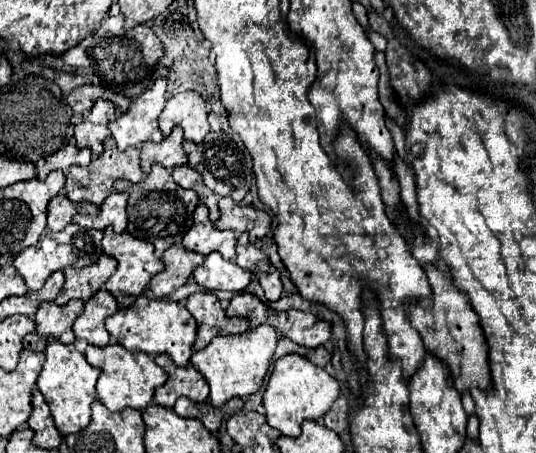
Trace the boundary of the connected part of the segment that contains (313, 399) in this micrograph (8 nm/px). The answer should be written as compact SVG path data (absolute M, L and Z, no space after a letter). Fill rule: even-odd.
M288 354L280 360L276 360L270 382L264 392L264 408L268 424L272 424L276 430L280 430L282 436L298 436L300 426L304 420L318 420L322 418L334 400L340 394L338 382L324 372L322 368L314 366L310 360L298 354Z

